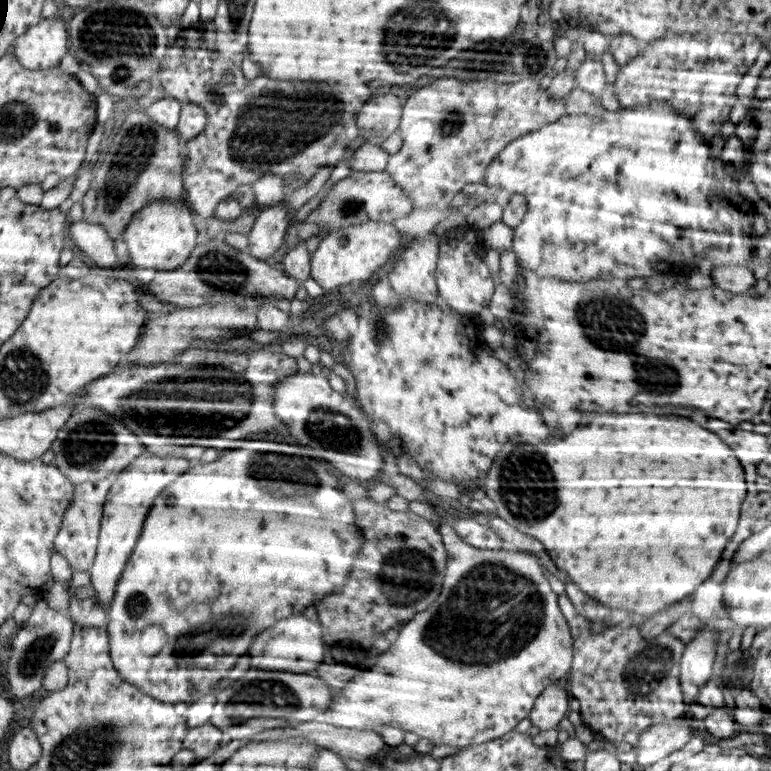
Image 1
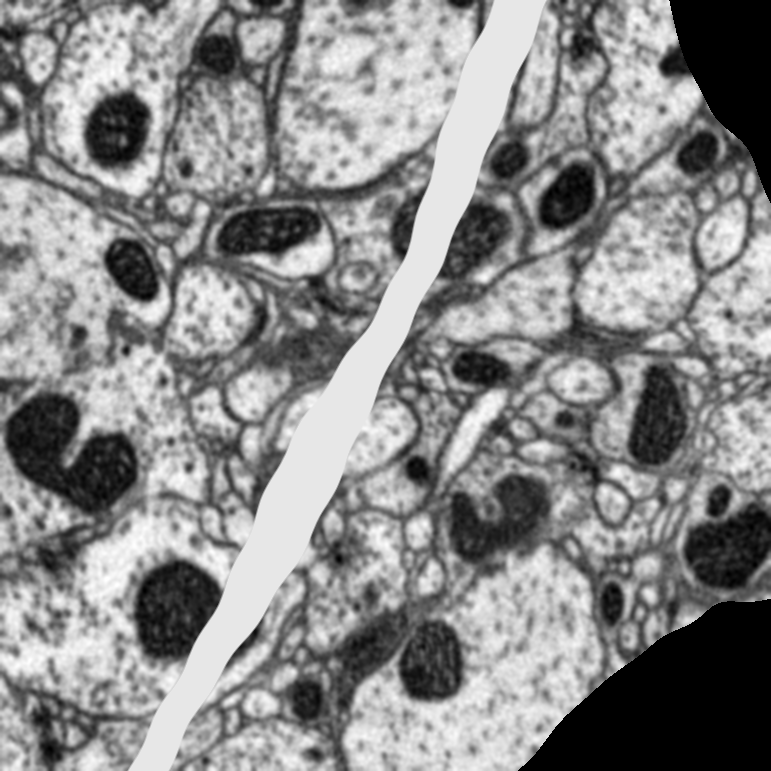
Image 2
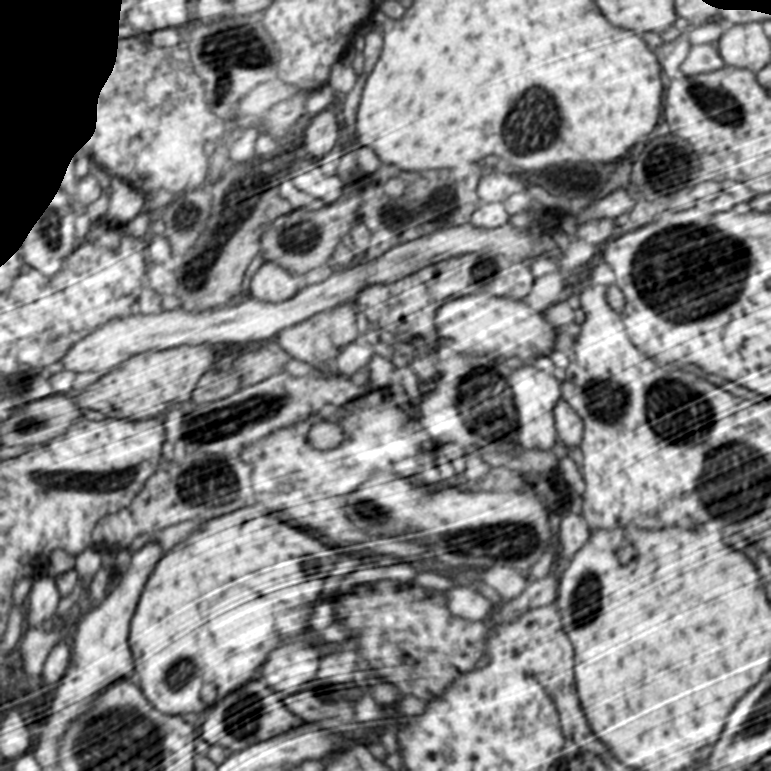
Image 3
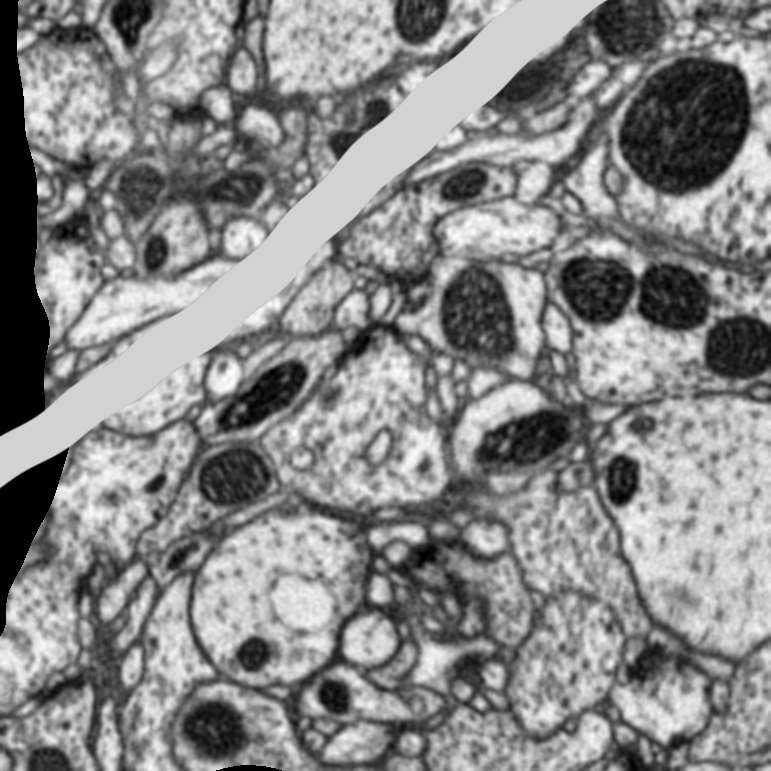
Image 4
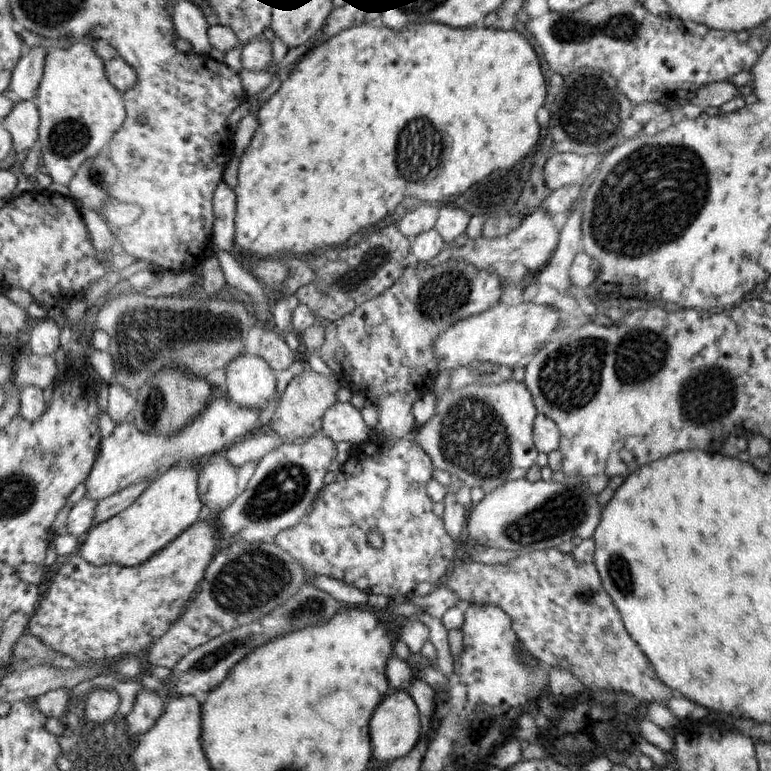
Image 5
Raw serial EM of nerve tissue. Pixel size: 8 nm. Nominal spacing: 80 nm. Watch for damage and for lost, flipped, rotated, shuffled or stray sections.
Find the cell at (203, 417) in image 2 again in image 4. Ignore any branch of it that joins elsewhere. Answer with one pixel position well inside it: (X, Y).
(556, 328)

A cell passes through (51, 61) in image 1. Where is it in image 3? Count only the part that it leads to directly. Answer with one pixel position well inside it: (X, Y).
(166, 8)

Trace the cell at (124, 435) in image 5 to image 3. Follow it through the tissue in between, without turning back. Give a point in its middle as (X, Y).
(121, 339)

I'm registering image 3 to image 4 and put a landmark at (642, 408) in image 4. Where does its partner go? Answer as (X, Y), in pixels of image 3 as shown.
(627, 536)

